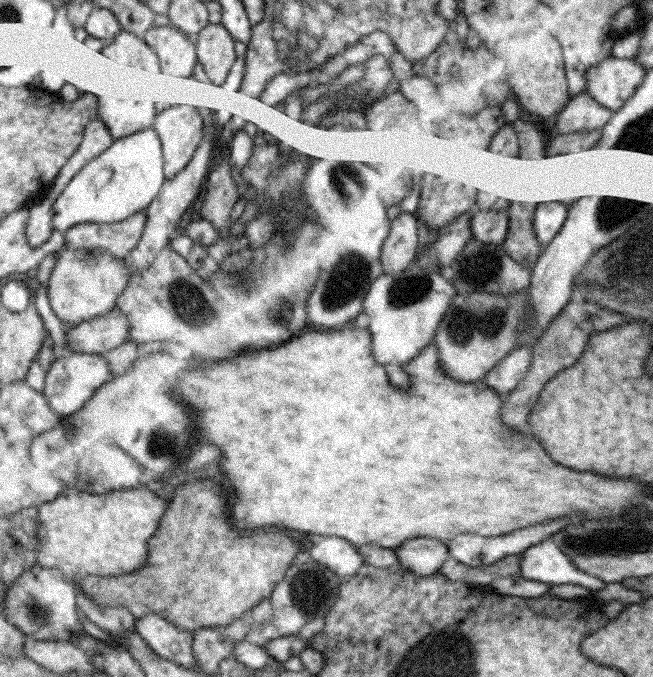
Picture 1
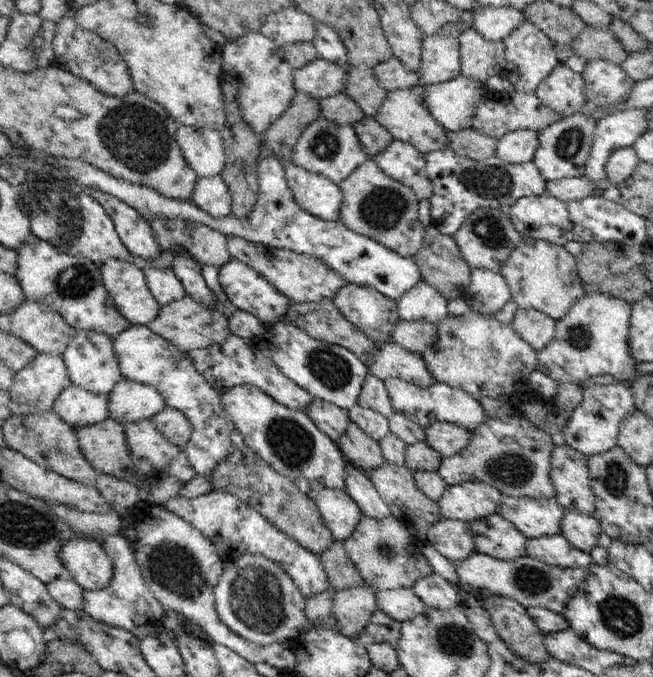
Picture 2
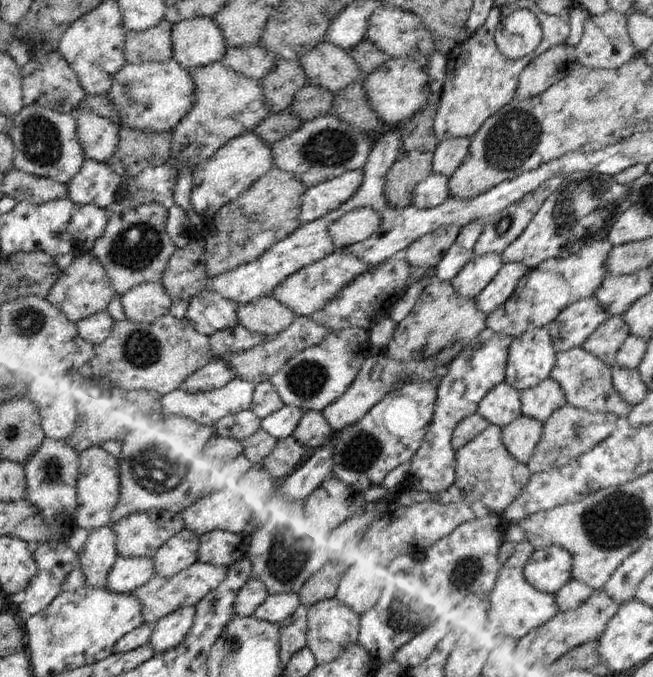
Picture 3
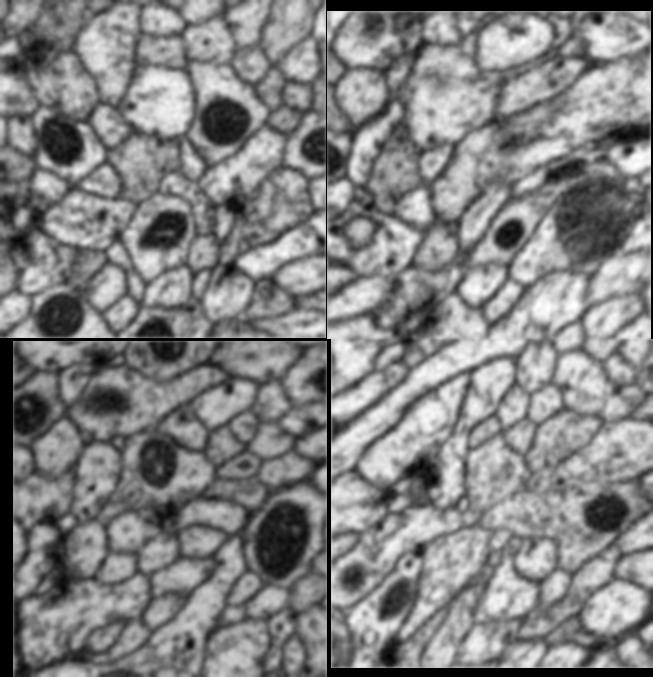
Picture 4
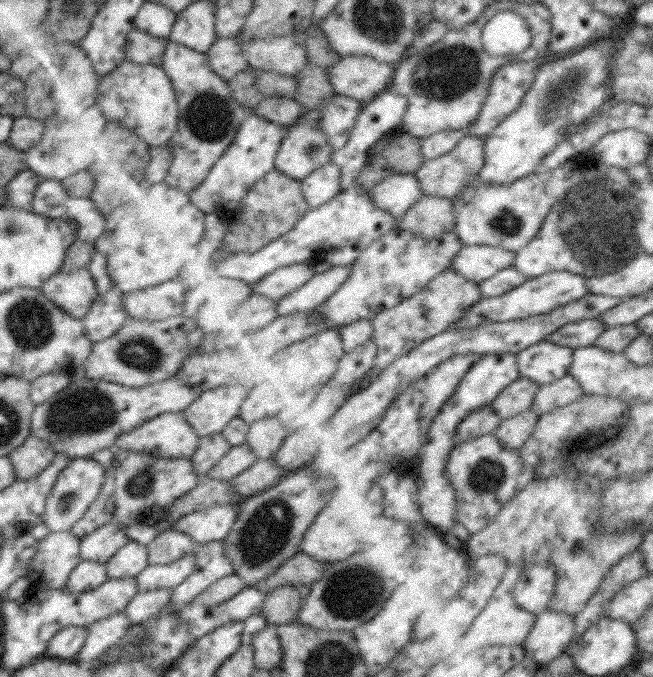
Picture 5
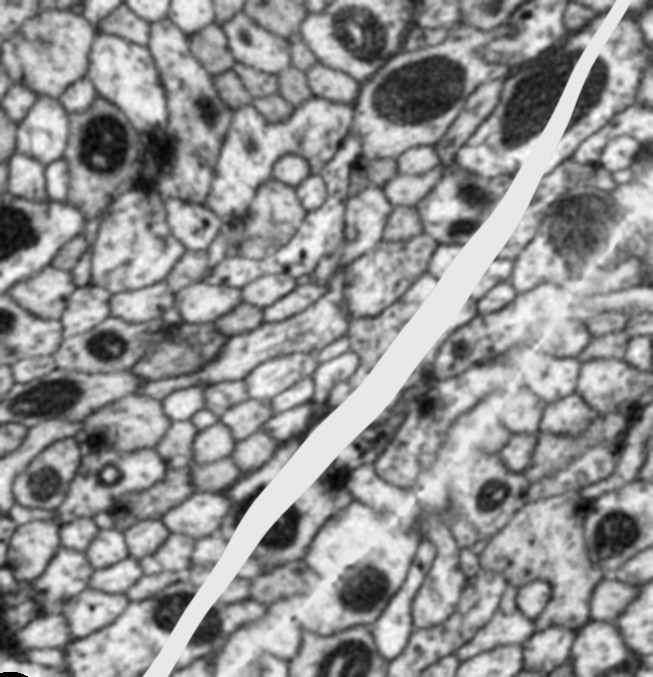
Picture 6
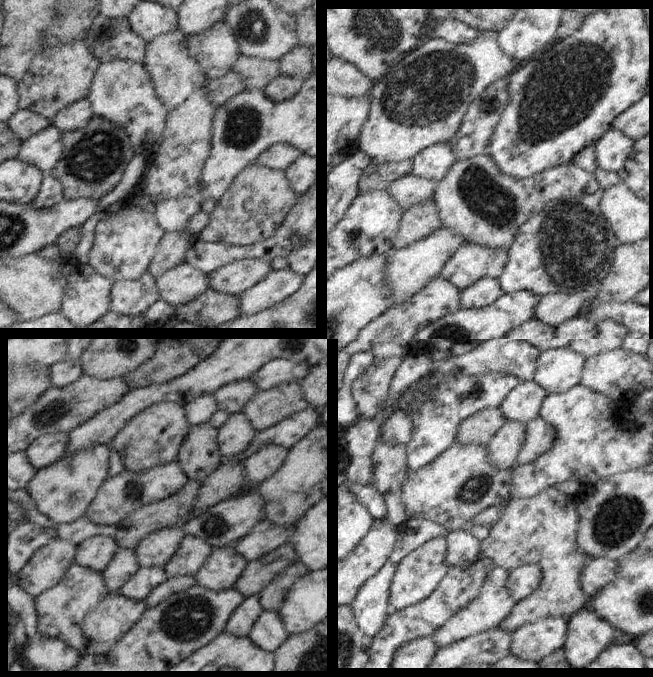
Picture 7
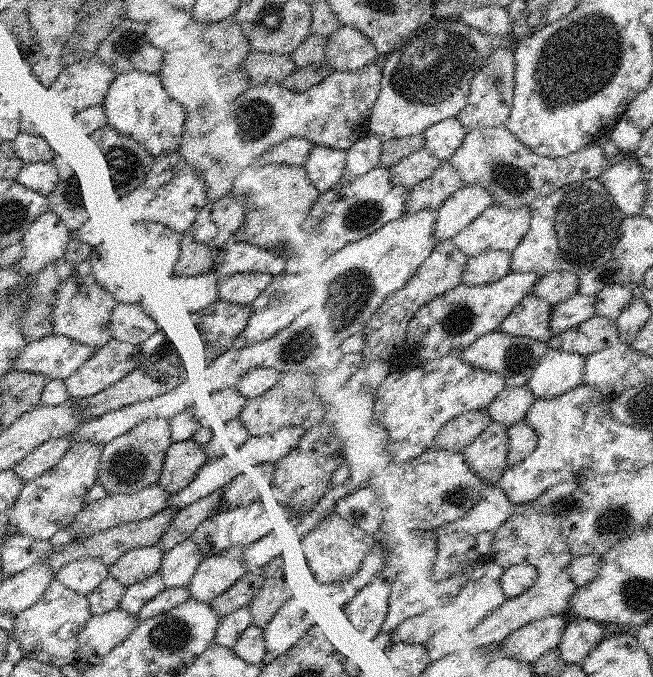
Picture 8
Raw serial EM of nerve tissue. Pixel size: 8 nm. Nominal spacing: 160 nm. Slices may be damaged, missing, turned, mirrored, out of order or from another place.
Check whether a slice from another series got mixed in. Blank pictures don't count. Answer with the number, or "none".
1

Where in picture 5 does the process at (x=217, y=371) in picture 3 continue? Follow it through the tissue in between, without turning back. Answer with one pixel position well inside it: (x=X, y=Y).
(x=88, y=416)

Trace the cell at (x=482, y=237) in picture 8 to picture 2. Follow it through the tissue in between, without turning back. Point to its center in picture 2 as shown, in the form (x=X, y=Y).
(x=165, y=287)

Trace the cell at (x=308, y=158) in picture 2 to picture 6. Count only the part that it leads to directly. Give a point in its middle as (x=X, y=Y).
(x=292, y=170)

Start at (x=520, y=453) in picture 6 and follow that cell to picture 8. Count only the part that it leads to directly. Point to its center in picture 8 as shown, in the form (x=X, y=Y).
(x=488, y=457)

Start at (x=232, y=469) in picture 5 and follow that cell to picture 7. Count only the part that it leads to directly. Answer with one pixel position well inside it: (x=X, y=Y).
(x=238, y=434)

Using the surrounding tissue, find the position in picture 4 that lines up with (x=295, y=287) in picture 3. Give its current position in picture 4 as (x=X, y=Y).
(x=311, y=276)

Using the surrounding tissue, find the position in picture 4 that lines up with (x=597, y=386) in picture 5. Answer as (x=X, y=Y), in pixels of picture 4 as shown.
(x=572, y=400)

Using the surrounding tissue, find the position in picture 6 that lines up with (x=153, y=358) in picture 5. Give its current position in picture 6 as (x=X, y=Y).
(x=135, y=350)

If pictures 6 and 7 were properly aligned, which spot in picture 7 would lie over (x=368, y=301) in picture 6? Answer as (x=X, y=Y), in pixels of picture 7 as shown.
(x=381, y=309)

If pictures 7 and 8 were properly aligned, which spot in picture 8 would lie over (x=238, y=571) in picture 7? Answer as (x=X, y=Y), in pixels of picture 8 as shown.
(x=225, y=589)

